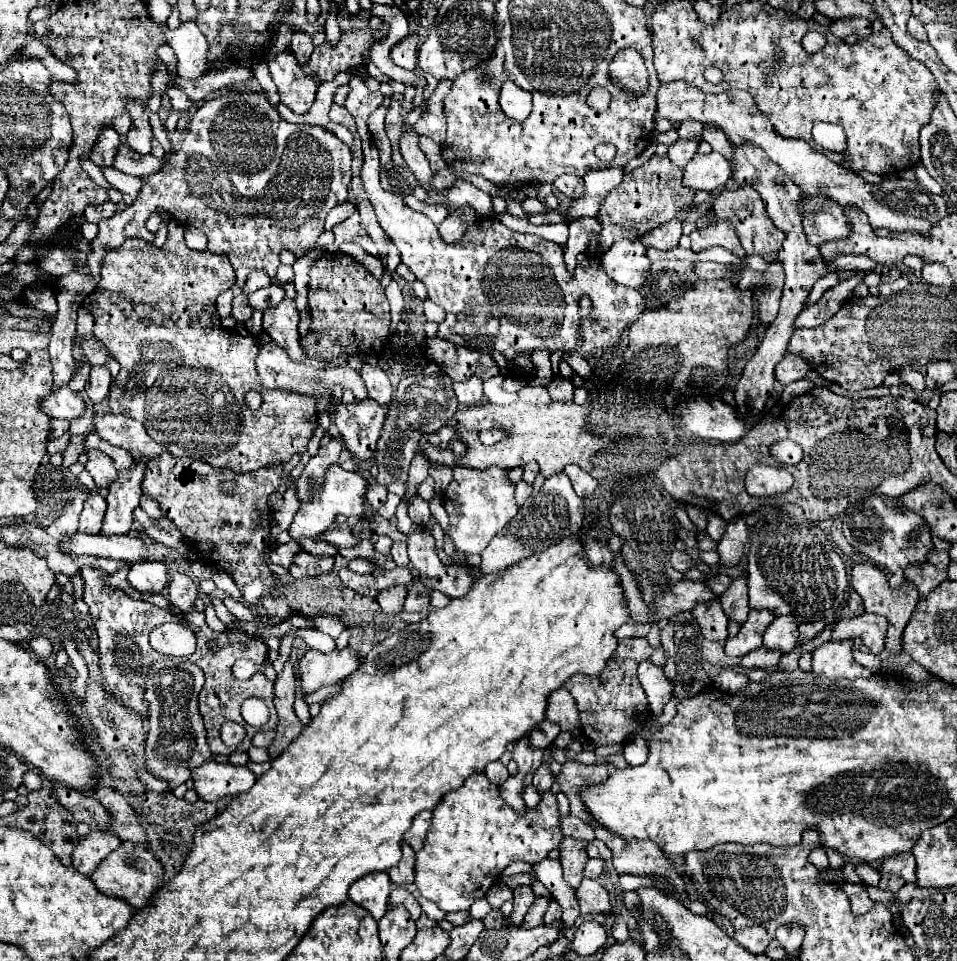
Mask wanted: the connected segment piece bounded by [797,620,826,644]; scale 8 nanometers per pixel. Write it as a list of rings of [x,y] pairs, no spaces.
[[[819,620],[817,622],[805,622],[799,626],[799,644],[805,644],[807,640],[811,640],[811,638],[815,638],[819,632],[823,632],[823,628],[825,628],[826,624],[823,620]]]

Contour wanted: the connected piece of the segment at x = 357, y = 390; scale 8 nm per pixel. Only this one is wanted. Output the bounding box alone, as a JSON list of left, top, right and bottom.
[257,342,367,414]

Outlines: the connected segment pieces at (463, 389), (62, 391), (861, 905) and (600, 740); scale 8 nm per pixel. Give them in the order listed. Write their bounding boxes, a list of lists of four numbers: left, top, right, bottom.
[[453,377,483,406],[41,386,85,420],[843,884,873,914],[565,638,653,746]]

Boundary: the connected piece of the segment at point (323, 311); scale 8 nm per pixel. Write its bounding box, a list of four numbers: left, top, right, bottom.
[308,254,389,354]

